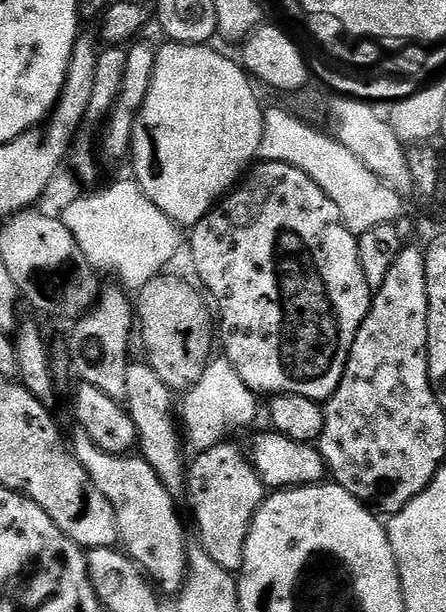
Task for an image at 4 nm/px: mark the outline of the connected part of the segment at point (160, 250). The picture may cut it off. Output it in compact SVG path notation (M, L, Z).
M132 177L106 188L101 195L84 195L74 200L62 212L62 218L74 241L78 241L78 249L86 253L86 261L90 261L92 268L97 273L109 271L117 275L119 284L126 289L145 287L167 268L164 266L182 247L181 228L172 223L170 217L150 201L150 197L146 197Z

